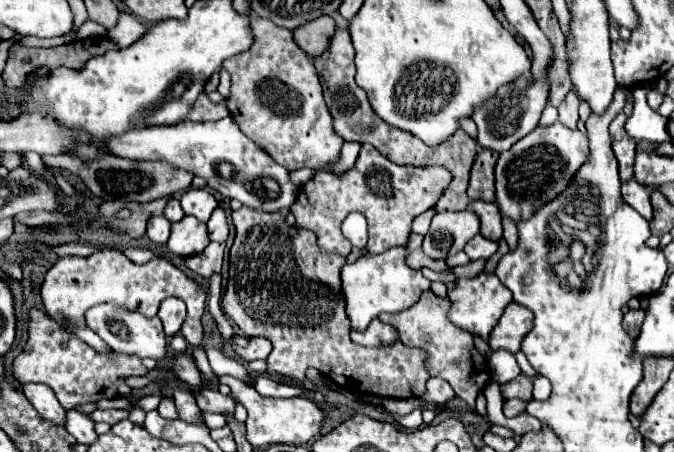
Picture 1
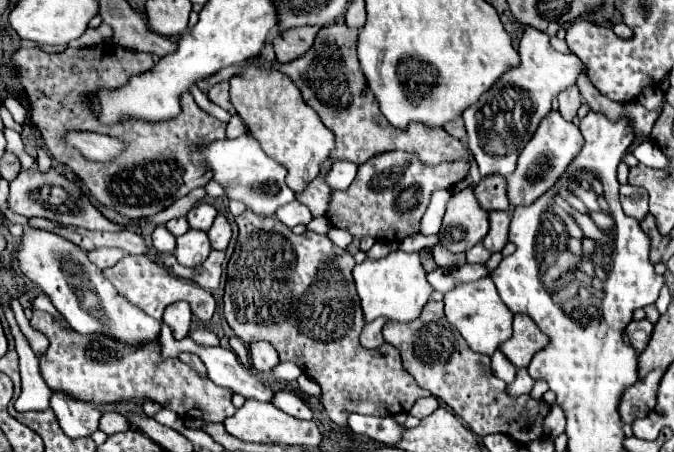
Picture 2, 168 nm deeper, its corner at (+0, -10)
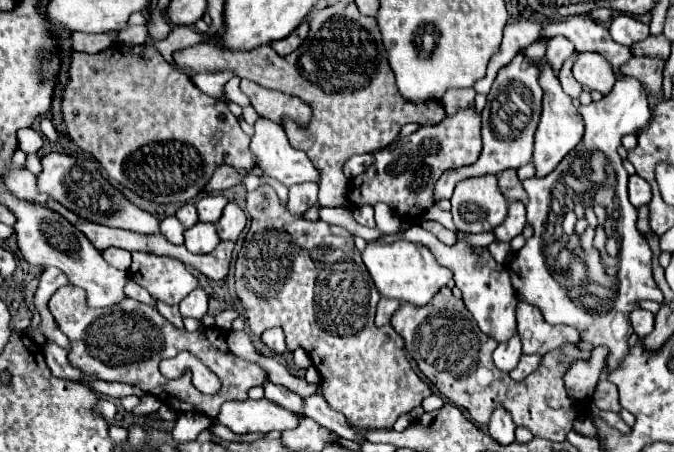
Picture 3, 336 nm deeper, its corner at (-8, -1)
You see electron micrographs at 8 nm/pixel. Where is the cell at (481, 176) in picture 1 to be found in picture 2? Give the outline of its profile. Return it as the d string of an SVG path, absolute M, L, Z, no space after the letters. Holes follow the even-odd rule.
M489 176L481 180L475 188L475 196L479 198L479 204L483 210L509 210L509 198L507 198L507 182L503 176Z

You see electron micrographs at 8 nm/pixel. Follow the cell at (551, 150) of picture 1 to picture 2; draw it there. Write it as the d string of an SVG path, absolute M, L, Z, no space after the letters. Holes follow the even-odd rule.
M553 108L547 114L547 118L543 118L543 122L539 124L537 132L533 134L529 144L519 154L517 170L507 176L507 196L509 196L509 202L513 206L535 202L541 194L545 194L557 182L557 178L565 172L565 168L581 152L581 148L583 148L583 136L581 136L579 128L573 122L567 122Z

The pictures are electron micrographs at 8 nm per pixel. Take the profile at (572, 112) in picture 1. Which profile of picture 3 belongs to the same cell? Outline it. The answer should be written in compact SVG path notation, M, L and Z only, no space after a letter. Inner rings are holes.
M575 53L563 63L561 67L561 73L559 73L559 81L561 81L561 87L563 91L571 97L571 99L579 99L579 93L583 91L583 85L573 77L571 73L571 65L573 65L573 59L575 59Z

